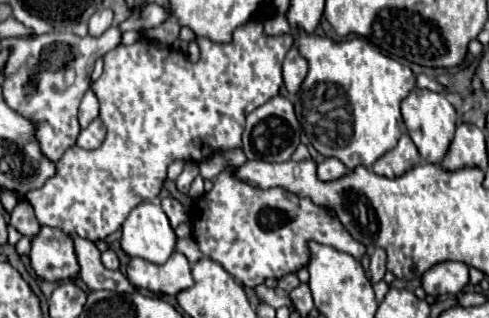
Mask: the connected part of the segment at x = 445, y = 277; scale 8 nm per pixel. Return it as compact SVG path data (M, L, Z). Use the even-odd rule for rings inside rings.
M458 261L438 263L422 275L422 287L432 297L442 293L458 295L466 285L468 285L468 265Z

